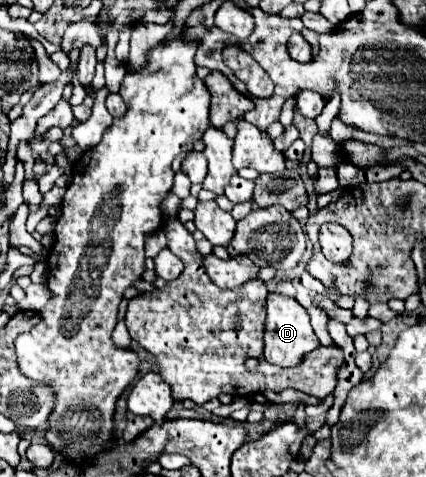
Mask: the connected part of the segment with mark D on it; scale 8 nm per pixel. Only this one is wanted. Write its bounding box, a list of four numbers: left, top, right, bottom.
[265,293,319,367]

